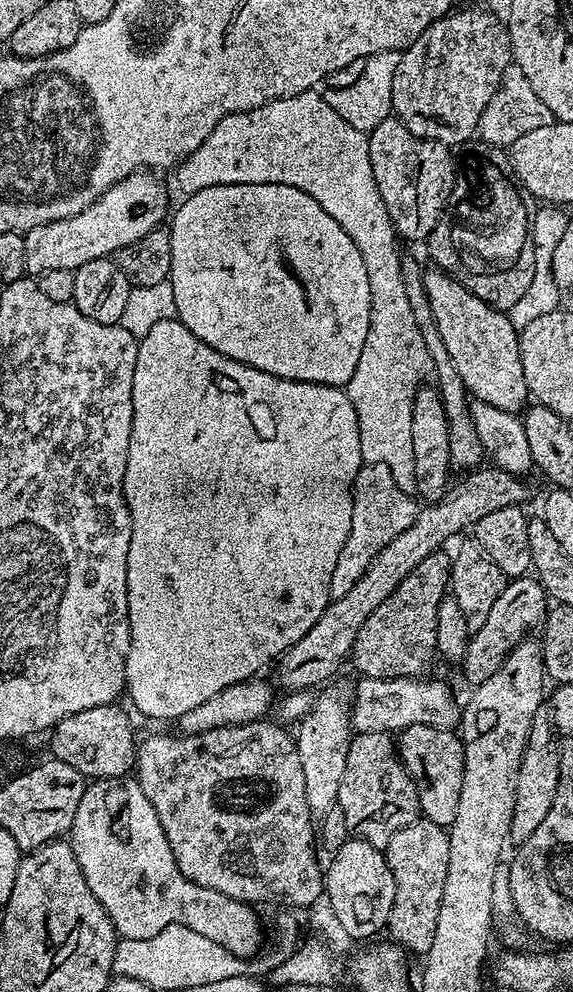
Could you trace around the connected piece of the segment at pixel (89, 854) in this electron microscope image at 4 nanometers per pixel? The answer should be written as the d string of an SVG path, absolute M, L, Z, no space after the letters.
M115 776L105 780L92 780L85 787L82 802L78 802L78 810L74 813L70 843L74 858L78 858L78 866L82 866L86 886L90 886L90 890L94 890L94 898L102 902L110 922L116 927L117 937L145 940L154 938L154 934L166 930L166 926L181 924L194 930L194 934L202 934L202 938L210 938L210 942L218 942L235 956L252 958L261 951L257 909L251 904L226 898L226 894L218 894L218 890L198 886L185 878L178 870L178 862L174 862L170 842L166 842L162 822L158 822L158 814L154 814L150 798L142 794L142 786L134 778Z

